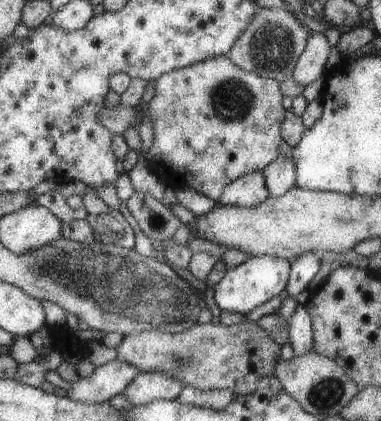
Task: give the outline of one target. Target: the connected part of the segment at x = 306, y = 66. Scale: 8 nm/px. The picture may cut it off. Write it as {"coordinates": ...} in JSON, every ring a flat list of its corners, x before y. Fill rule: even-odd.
{"coordinates":[[312,32,306,50,300,55,298,66,292,74,296,84,302,84,305,87,322,74,330,54,330,44,324,36,322,32]]}

